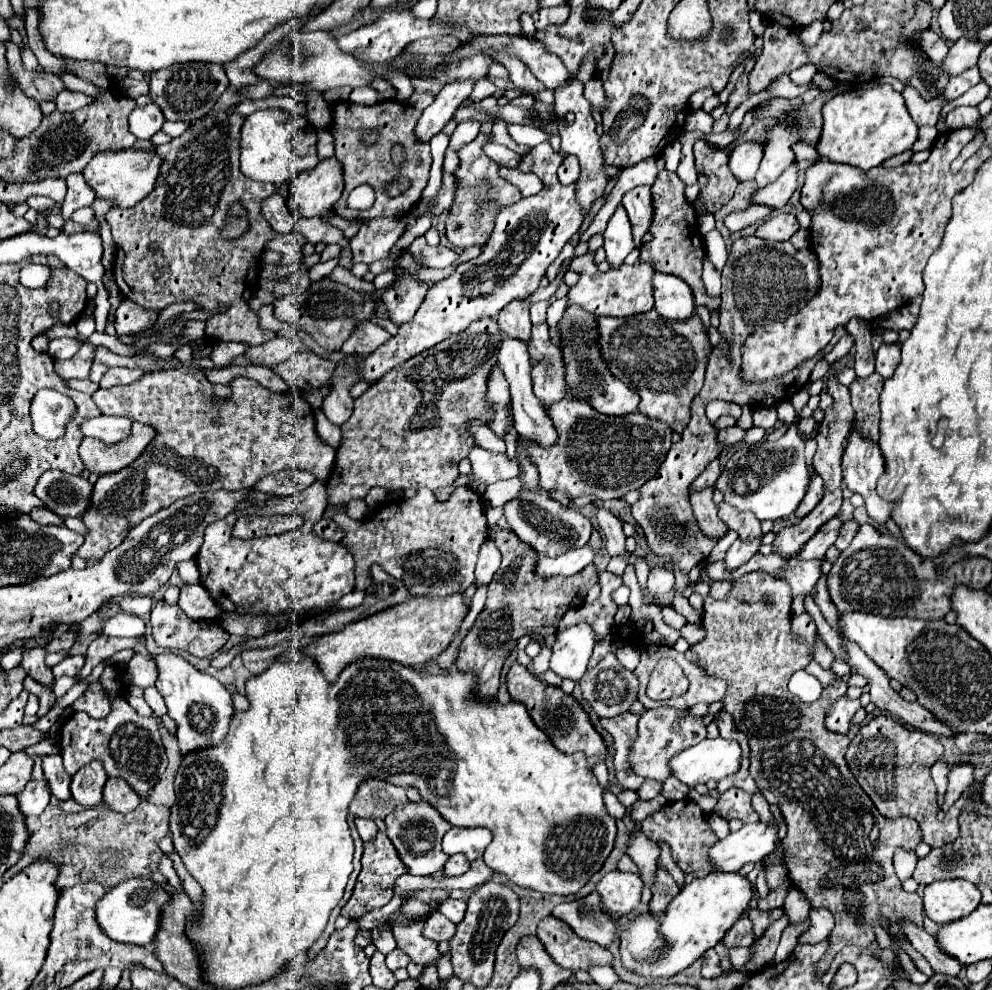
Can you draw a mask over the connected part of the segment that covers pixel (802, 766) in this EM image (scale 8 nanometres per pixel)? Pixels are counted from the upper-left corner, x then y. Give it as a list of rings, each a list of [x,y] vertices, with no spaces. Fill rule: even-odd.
[[[765,572],[745,574],[727,598],[715,600],[709,596],[705,600],[703,628],[707,636],[689,650],[697,656],[699,668],[707,676],[727,682],[721,704],[733,716],[735,726],[747,740],[749,734],[757,734],[749,744],[749,770],[767,802],[779,804],[789,828],[781,840],[789,880],[811,902],[811,908],[827,908],[835,916],[835,928],[827,938],[827,960],[853,944],[875,950],[875,956],[885,964],[899,964],[895,950],[879,948],[875,926],[879,926],[881,916],[887,918],[895,932],[891,936],[893,944],[901,952],[905,934],[899,920],[909,918],[923,928],[921,896],[905,892],[893,870],[895,850],[917,850],[923,842],[921,828],[907,816],[887,818],[877,812],[843,758],[849,738],[825,730],[825,708],[847,692],[843,680],[825,688],[813,704],[803,704],[789,690],[775,692],[775,688],[787,688],[791,674],[811,660],[809,650],[789,632],[791,600],[791,588],[783,578],[773,578]]]

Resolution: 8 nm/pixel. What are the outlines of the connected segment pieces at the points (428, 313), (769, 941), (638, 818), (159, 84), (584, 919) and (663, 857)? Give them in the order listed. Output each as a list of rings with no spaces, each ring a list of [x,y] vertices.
[[[545,140],[539,146],[531,148],[529,154],[521,156],[519,166],[529,166],[529,172],[535,172],[543,180],[543,190],[535,196],[523,198],[517,204],[501,206],[495,214],[495,228],[489,238],[489,244],[483,248],[481,256],[461,262],[451,276],[435,282],[417,314],[411,322],[399,326],[397,334],[381,344],[361,362],[361,378],[369,384],[377,382],[391,368],[409,360],[411,356],[433,348],[441,340],[455,336],[465,330],[473,320],[483,320],[495,316],[515,298],[527,298],[537,290],[541,278],[545,276],[547,266],[559,256],[563,244],[579,232],[583,222],[581,206],[577,204],[575,184],[561,184],[557,178],[557,168],[563,156],[551,148],[551,142]]]
[[[787,916],[775,920],[767,930],[765,934],[751,946],[751,952],[753,952],[753,960],[749,962],[749,966],[743,970],[747,974],[753,974],[753,972],[759,972],[769,960],[773,960],[775,956],[775,950],[777,950],[777,944],[779,944],[779,938],[781,938],[781,932],[785,930],[787,926]]]
[[[656,796],[649,801],[637,800],[635,802],[635,808],[631,810],[631,820],[635,824],[641,824],[647,816],[653,816],[653,812],[659,812],[663,806],[667,804],[667,800],[663,796]]]
[[[187,62],[187,64],[175,64],[165,70],[151,72],[151,92],[149,96],[153,102],[163,110],[165,118],[171,122],[193,122],[201,116],[205,116],[217,98],[227,90],[229,80],[225,74],[225,68],[221,64],[205,64],[205,62]]]
[[[595,890],[585,898],[555,906],[553,914],[569,924],[577,936],[597,942],[603,948],[613,944],[617,920],[601,912],[601,896],[597,896]]]
[[[657,842],[657,846],[659,846],[659,850],[661,850],[659,860],[657,860],[657,866],[659,866],[659,868],[665,868],[665,870],[675,878],[675,882],[677,882],[679,886],[683,886],[685,874],[683,874],[683,872],[677,868],[677,864],[673,862],[673,858],[671,858],[671,848],[669,848],[667,844],[663,844],[663,842]]]

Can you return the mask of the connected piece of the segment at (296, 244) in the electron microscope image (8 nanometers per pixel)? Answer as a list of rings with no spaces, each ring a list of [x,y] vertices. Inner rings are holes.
[[[277,234],[273,240],[269,240],[267,248],[283,252],[283,264],[299,266],[303,262],[303,244],[305,238],[301,234]]]

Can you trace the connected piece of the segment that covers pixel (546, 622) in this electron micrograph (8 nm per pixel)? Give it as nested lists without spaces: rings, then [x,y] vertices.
[[[493,526],[489,530],[489,538],[493,538],[497,548],[501,550],[501,568],[495,572],[489,584],[485,608],[477,616],[473,628],[463,638],[459,648],[459,658],[455,662],[459,670],[465,670],[465,672],[473,670],[477,674],[479,698],[495,698],[499,688],[501,666],[521,636],[535,634],[543,640],[555,634],[557,620],[567,610],[581,608],[585,604],[583,600],[587,592],[597,584],[595,564],[585,566],[581,572],[573,576],[541,578],[535,574],[535,566],[539,560],[537,552],[533,552],[533,548],[529,548],[527,544],[521,544],[521,540],[517,540],[517,534],[513,534],[511,530]]]

